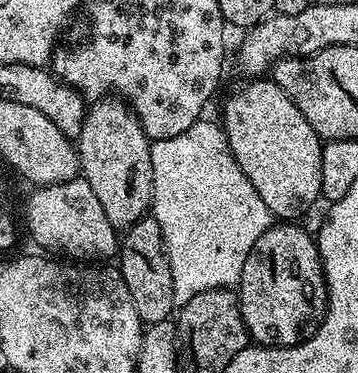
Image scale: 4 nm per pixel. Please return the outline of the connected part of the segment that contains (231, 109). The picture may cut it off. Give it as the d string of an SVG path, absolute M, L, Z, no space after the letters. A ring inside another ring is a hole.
M254 78L236 89L226 100L220 124L240 170L244 170L248 182L256 186L256 194L260 194L264 206L268 206L271 217L294 222L314 203L319 203L323 141L316 130L308 126L304 114L296 110L292 98L288 98L273 79Z

